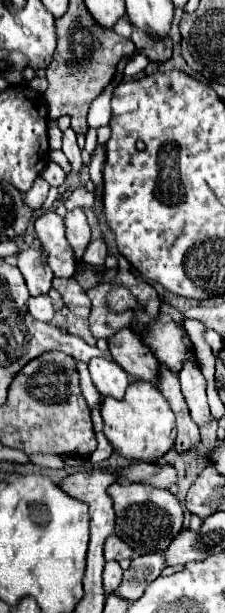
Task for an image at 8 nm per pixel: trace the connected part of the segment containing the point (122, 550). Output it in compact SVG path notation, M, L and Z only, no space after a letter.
M108 536L104 542L104 558L106 560L124 560L124 558L134 558L134 550L130 550L130 546L126 546L126 542L122 542L118 536Z

